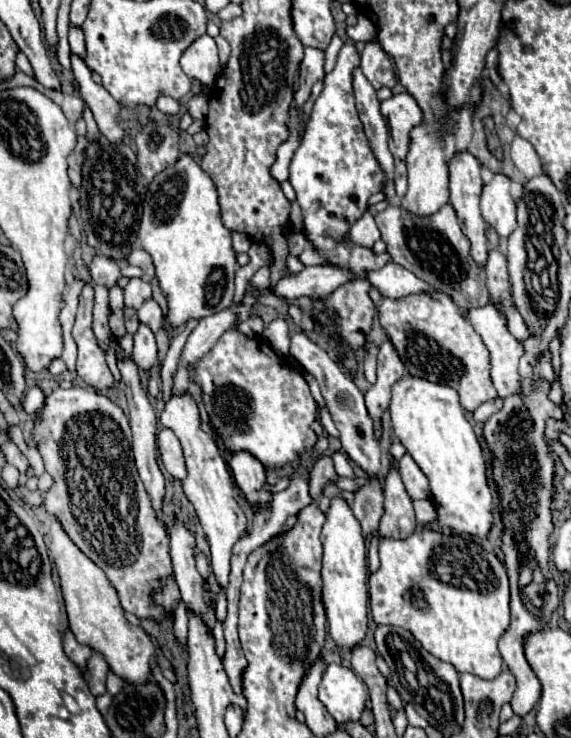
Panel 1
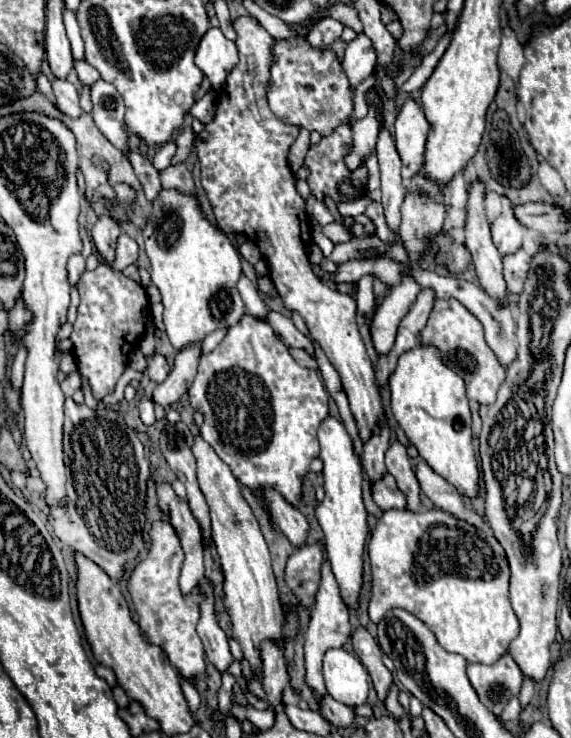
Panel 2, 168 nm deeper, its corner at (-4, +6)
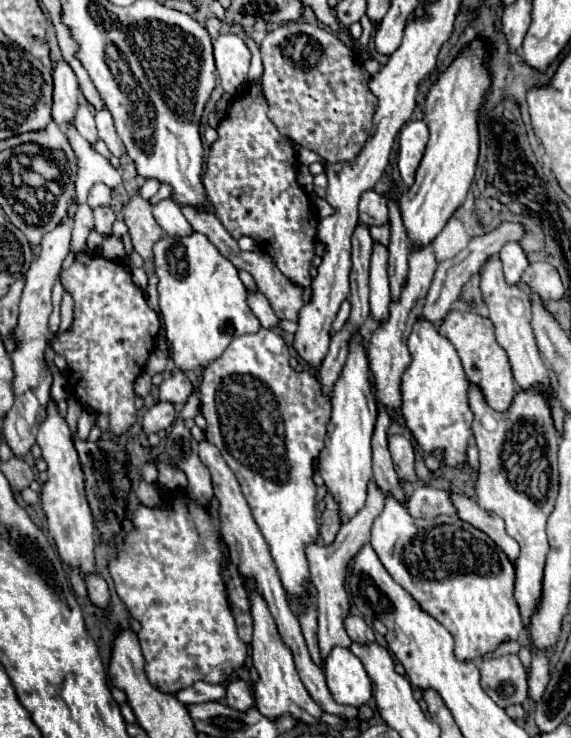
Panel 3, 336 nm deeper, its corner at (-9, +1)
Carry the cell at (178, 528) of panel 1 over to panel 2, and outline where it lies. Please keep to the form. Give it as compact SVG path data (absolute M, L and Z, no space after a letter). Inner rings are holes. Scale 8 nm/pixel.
M203 578L201 582L203 588L203 604L201 604L201 620L197 624L197 634L205 644L205 656L207 660L223 674L231 664L233 664L233 656L229 652L229 644L227 644L227 636L219 626L219 620L215 616L215 594L213 594L213 586L211 580Z

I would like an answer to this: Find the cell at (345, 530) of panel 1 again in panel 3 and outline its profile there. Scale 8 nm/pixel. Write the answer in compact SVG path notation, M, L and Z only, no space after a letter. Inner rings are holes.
M356 333L350 341L348 361L334 385L332 419L328 423L326 447L320 451L318 457L318 473L322 475L334 501L338 503L338 513L342 523L348 523L366 503L366 485L372 479L370 439L372 439L374 423L376 423L376 403L370 393L368 361L360 345L360 335Z

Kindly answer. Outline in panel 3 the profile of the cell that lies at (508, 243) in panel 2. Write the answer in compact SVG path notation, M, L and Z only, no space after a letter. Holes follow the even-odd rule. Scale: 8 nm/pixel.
M510 241L508 245L504 245L502 251L500 251L500 259L502 259L502 265L504 265L506 281L518 285L524 269L528 267L528 257L526 257L524 249L520 247L520 243Z

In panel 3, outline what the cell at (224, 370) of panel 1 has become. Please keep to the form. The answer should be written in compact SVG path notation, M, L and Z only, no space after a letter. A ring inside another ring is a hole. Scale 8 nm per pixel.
M260 327L256 333L236 337L220 355L220 359L212 361L204 369L204 379L200 385L200 411L208 421L206 441L214 443L220 449L226 465L232 469L232 473L236 473L252 515L270 545L270 553L282 585L292 595L292 603L296 605L298 599L304 595L304 585L310 581L304 547L318 537L316 485L312 481L312 475L314 461L324 447L332 403L330 397L324 397L320 381L310 371L292 369L288 359L288 345L272 329Z

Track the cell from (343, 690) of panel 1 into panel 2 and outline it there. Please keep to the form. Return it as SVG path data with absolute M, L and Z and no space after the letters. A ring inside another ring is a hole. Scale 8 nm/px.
M331 648L323 660L323 678L327 692L347 706L361 706L367 702L369 674L357 656L343 648Z

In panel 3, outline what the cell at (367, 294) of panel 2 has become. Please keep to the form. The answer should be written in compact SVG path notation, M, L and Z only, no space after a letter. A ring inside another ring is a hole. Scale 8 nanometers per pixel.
M382 225L382 227L368 227L368 231L372 233L372 239L374 239L374 243L376 243L376 241L380 241L384 247L389 244L389 225Z

